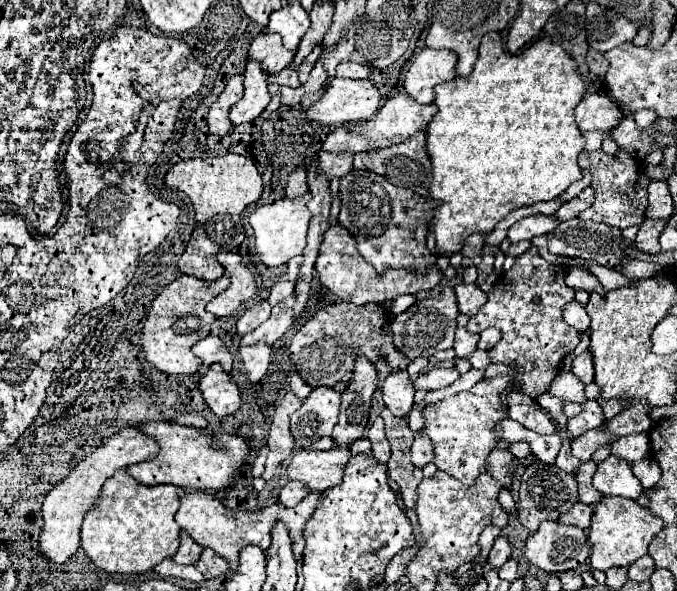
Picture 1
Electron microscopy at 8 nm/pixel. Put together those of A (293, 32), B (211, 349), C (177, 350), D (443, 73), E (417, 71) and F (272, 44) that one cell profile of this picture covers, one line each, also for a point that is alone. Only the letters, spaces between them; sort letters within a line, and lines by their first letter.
A
B
C
D E
F

